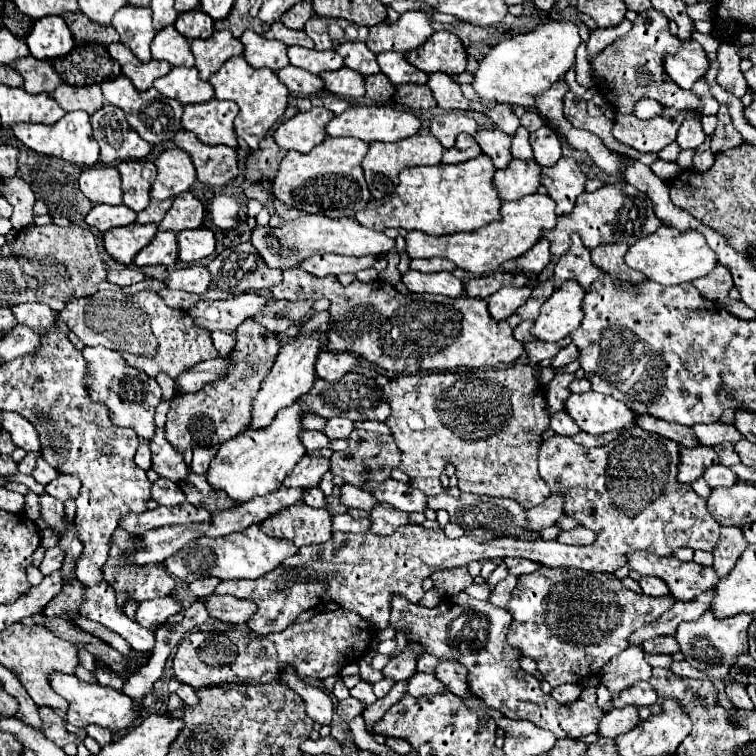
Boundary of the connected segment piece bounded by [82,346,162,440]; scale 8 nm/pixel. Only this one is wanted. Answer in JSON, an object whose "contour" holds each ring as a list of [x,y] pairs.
{"contour":[[[102,346],[84,348],[82,356],[88,364],[86,388],[90,392],[90,398],[94,402],[102,402],[108,408],[110,420],[114,420],[114,424],[122,428],[132,428],[142,440],[150,440],[156,430],[154,410],[162,400],[158,382],[148,378],[144,372],[138,372],[136,368],[132,368],[118,352],[106,350]]]}

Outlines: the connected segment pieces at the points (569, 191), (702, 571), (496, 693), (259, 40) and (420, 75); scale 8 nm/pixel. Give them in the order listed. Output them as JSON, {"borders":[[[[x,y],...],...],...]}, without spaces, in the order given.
{"borders":[[[[560,158],[558,164],[542,168],[540,182],[546,186],[550,198],[556,202],[556,214],[570,214],[576,202],[576,196],[584,190],[586,174],[572,158]]],[[[632,552],[632,556],[628,556],[628,566],[642,576],[662,578],[680,602],[696,600],[702,592],[712,590],[718,582],[714,568],[706,568],[696,562],[682,562],[674,556],[660,558],[650,552]]],[[[464,592],[456,596],[442,596],[442,602],[436,608],[410,604],[404,596],[394,596],[390,606],[390,624],[396,630],[408,626],[408,640],[424,644],[426,652],[438,660],[454,660],[468,668],[470,692],[488,708],[498,710],[510,720],[530,720],[538,728],[550,730],[556,738],[580,738],[598,730],[598,722],[604,716],[598,706],[586,704],[582,700],[576,700],[572,706],[558,704],[550,694],[540,690],[540,682],[534,676],[522,672],[522,652],[510,648],[506,642],[506,632],[512,620],[510,612],[492,606],[490,602],[474,600]]],[[[246,30],[240,42],[244,44],[244,58],[252,68],[270,68],[278,72],[288,66],[288,46],[280,44],[280,40],[266,40],[264,36]]],[[[382,52],[378,54],[378,64],[380,70],[390,78],[394,86],[398,84],[426,84],[428,74],[414,68],[404,54],[398,52]]]]}

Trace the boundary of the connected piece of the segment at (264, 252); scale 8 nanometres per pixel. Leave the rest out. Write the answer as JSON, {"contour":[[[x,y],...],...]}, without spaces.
{"contour":[[[304,214],[298,216],[292,222],[286,222],[278,228],[254,228],[252,232],[252,246],[258,250],[258,254],[266,260],[270,268],[294,268],[298,266],[298,260],[304,260],[306,256],[314,254],[342,254],[342,256],[378,256],[386,254],[394,248],[394,240],[388,238],[384,232],[362,228],[354,218],[338,218],[332,220],[322,214]]]}

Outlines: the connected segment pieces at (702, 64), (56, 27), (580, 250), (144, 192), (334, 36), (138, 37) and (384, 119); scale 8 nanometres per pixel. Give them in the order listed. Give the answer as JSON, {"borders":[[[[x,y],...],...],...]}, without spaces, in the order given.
{"borders":[[[[690,40],[690,42],[682,42],[682,48],[676,56],[666,58],[664,68],[678,86],[690,90],[692,84],[706,74],[708,58],[702,46],[696,40]]],[[[46,16],[34,22],[26,36],[30,54],[38,60],[56,60],[74,48],[72,34],[60,16]]],[[[572,234],[570,250],[554,266],[554,288],[560,288],[560,284],[566,280],[574,280],[588,292],[590,284],[598,276],[600,276],[600,272],[598,272],[598,268],[592,266],[590,252],[584,248],[580,236]]],[[[122,162],[116,166],[122,176],[122,198],[124,204],[140,212],[150,202],[150,186],[156,180],[156,166],[152,162]]],[[[314,14],[306,22],[304,32],[314,40],[316,50],[334,50],[338,48],[338,44],[358,40],[358,34],[360,34],[356,24],[350,24],[338,18],[324,18],[318,14]]],[[[124,6],[114,14],[112,26],[120,34],[120,42],[126,44],[140,62],[152,60],[150,42],[156,36],[156,30],[152,28],[150,8]]],[[[350,106],[348,110],[344,110],[342,114],[334,116],[328,124],[326,124],[326,134],[332,138],[342,138],[342,136],[352,136],[352,138],[360,138],[364,142],[396,142],[402,138],[410,138],[420,130],[420,120],[404,110],[404,108],[396,108],[396,106]]]]}

